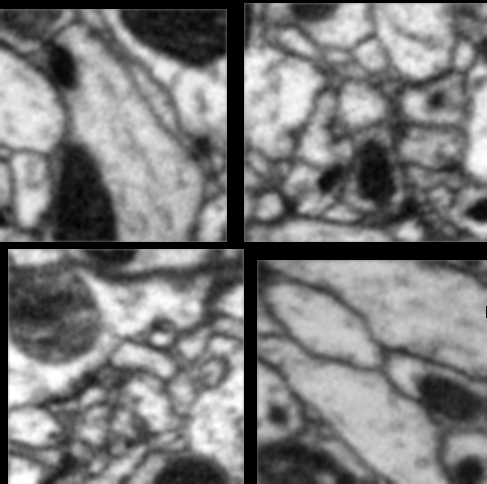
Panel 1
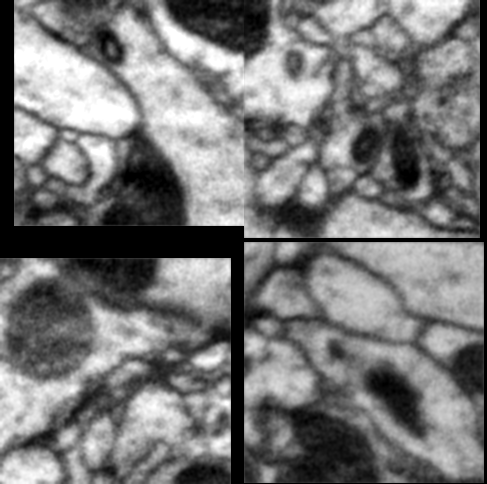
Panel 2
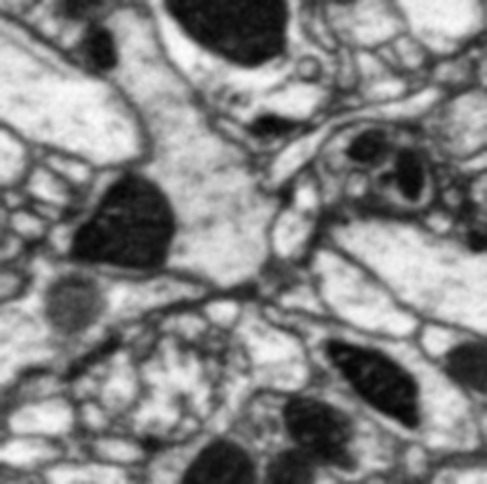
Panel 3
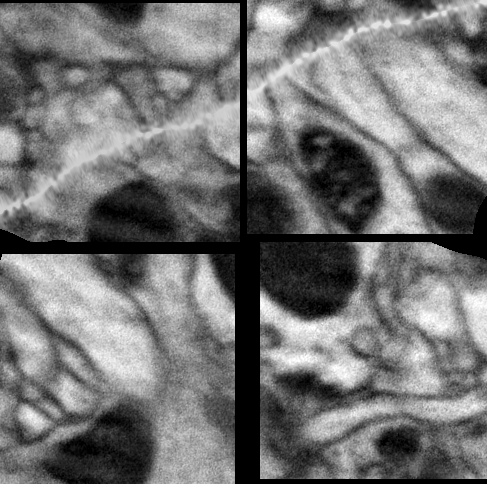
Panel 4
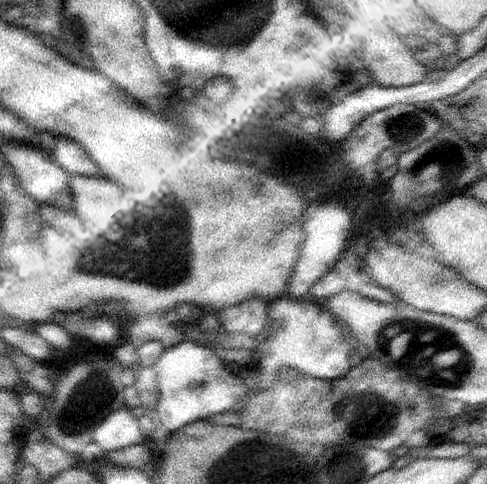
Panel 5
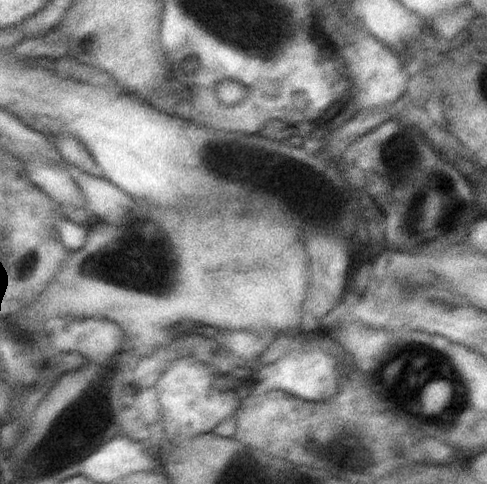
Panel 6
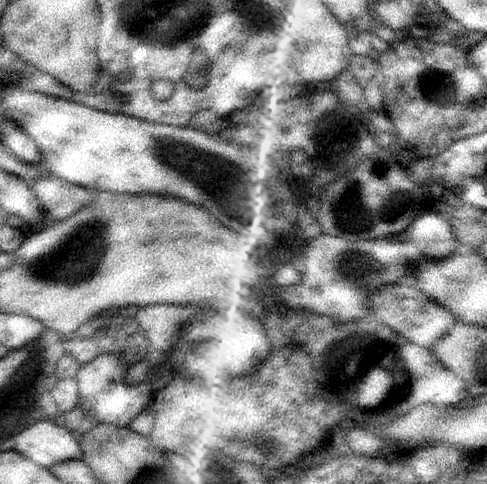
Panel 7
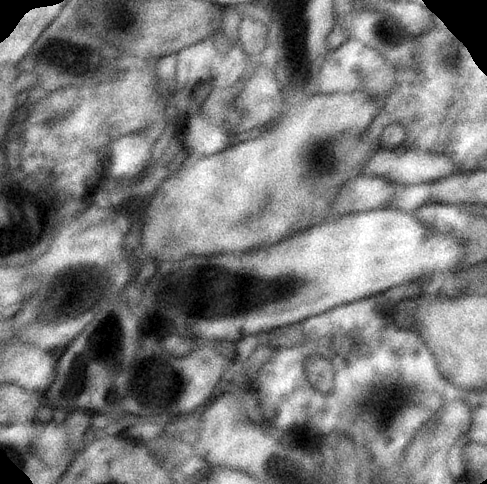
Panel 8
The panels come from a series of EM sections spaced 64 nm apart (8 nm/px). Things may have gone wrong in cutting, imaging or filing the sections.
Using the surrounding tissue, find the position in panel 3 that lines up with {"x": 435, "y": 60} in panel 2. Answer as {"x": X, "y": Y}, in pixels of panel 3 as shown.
{"x": 451, "y": 79}

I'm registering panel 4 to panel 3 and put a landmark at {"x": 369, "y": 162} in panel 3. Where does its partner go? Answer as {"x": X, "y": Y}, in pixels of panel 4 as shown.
{"x": 395, "y": 459}

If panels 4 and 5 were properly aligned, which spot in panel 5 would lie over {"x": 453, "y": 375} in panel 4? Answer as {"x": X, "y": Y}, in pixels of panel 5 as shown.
{"x": 434, "y": 61}

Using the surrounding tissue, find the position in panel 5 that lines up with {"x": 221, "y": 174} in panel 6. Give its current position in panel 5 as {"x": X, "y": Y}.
{"x": 232, "y": 152}

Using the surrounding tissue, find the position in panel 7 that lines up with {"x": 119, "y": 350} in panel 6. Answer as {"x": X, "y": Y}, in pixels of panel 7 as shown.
{"x": 43, "y": 344}

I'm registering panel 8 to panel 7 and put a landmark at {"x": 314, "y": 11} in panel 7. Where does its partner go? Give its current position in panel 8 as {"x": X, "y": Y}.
{"x": 248, "y": 460}

